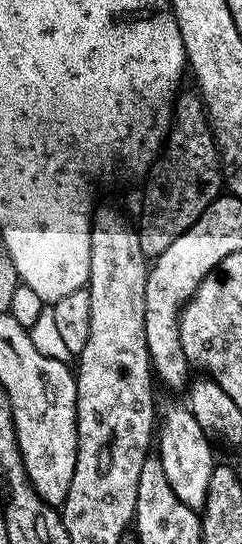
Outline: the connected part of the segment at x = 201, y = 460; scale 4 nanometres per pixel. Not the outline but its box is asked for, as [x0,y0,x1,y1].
[156,403,216,510]

